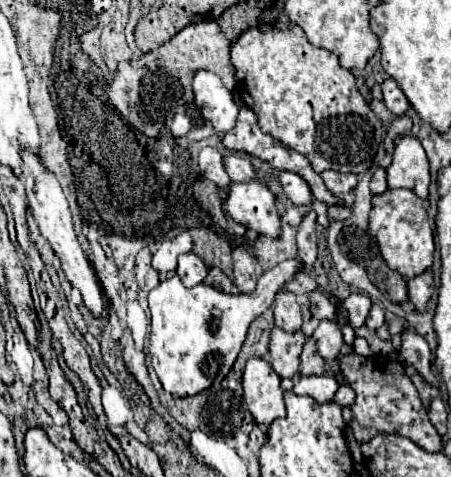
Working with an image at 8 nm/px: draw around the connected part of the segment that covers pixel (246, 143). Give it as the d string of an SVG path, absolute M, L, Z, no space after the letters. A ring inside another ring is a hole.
M242 107L242 109L240 109L238 121L236 121L234 129L230 129L230 131L222 137L222 145L224 145L226 149L230 149L230 151L244 151L244 153L254 155L254 157L258 157L258 159L262 159L262 161L268 161L268 163L270 163L274 169L278 169L278 171L294 171L294 173L298 173L300 177L304 177L304 179L308 181L308 185L310 185L310 189L312 189L312 195L314 195L318 201L324 201L326 205L338 205L338 203L340 203L340 199L338 199L332 191L326 189L326 185L322 183L322 177L310 167L310 161L308 161L304 155L300 155L300 153L288 149L286 145L282 145L278 139L266 135L266 133L260 129L254 111L248 109L248 107Z

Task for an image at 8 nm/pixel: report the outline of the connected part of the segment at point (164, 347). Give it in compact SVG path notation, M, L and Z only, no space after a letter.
M282 261L274 269L262 273L252 295L228 295L204 283L188 289L178 277L166 279L154 287L148 293L152 319L148 353L164 391L174 397L192 397L208 389L216 379L222 381L240 353L250 323L274 305L276 293L282 291L298 271L302 271L302 261Z

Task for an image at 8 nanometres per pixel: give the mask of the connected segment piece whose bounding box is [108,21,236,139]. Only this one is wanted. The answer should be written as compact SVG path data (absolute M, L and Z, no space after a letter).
M216 21L188 25L162 47L138 59L118 63L116 77L108 89L108 99L122 115L122 119L126 119L146 137L154 139L164 127L166 115L170 111L176 111L180 105L192 102L192 79L198 69L210 69L228 89L234 89L236 85L234 67L230 63L230 41L222 35Z

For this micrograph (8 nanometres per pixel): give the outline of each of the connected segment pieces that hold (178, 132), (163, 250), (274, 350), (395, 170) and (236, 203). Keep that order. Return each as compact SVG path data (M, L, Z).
M176 114L172 121L172 133L174 137L183 137L191 128L191 122L187 115L185 114Z
M180 233L174 239L166 239L166 241L162 241L160 249L154 253L152 267L158 273L174 271L178 257L184 255L184 253L188 253L190 249L192 249L192 237L188 233Z
M274 327L270 335L270 365L282 379L292 379L300 369L300 353L306 337L302 331L286 333Z
M402 137L396 143L392 165L388 171L388 187L408 187L418 197L428 197L430 171L424 147L416 137Z
M232 183L230 195L226 199L226 211L240 225L266 235L280 235L280 213L276 209L274 195L268 187L252 183Z

